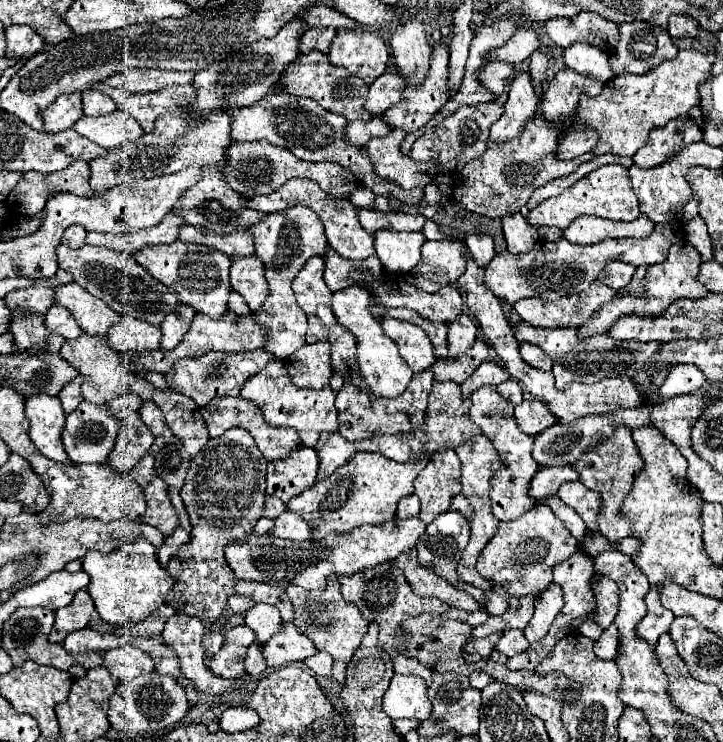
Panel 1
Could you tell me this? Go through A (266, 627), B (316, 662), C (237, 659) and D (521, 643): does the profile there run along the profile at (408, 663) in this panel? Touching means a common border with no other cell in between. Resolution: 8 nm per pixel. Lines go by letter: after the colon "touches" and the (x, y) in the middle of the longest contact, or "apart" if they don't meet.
A: apart
B: apart
C: apart
D: apart

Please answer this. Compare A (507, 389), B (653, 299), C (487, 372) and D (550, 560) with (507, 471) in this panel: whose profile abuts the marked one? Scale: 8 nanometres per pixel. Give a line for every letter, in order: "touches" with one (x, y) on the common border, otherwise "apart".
A: touches (504, 397)
B: apart
C: touches (481, 387)
D: touches (520, 516)

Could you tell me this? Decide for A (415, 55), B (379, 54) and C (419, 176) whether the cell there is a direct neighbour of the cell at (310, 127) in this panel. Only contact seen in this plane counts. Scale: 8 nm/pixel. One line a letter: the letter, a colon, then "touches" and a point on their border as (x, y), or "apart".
A: apart
B: apart
C: touches (385, 179)

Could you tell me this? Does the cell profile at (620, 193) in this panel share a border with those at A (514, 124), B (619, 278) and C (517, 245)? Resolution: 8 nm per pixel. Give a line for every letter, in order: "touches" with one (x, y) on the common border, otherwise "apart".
A: apart
B: apart
C: touches (530, 224)

